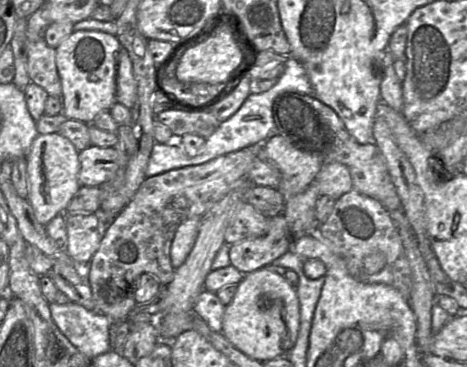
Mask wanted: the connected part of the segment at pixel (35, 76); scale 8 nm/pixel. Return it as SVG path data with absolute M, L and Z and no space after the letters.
M44 39L26 40L27 70L31 82L62 101L62 86L56 66L56 51Z

